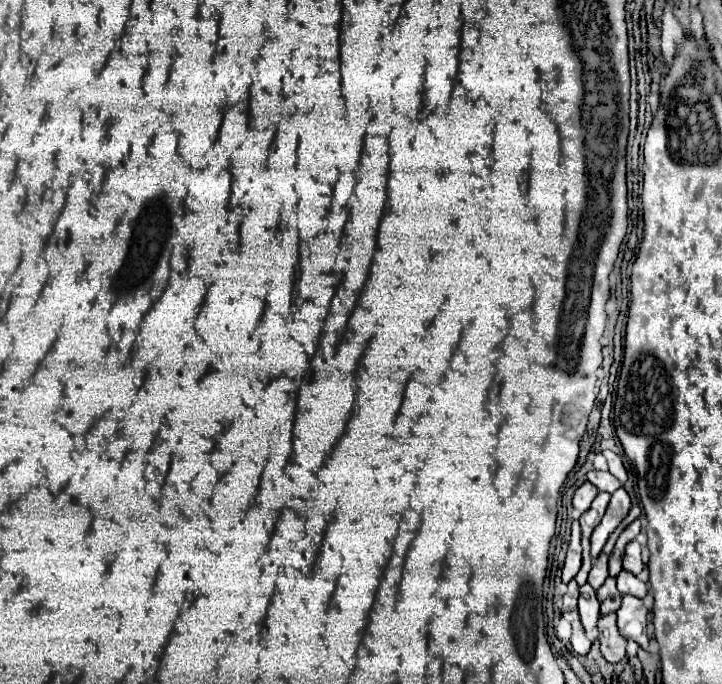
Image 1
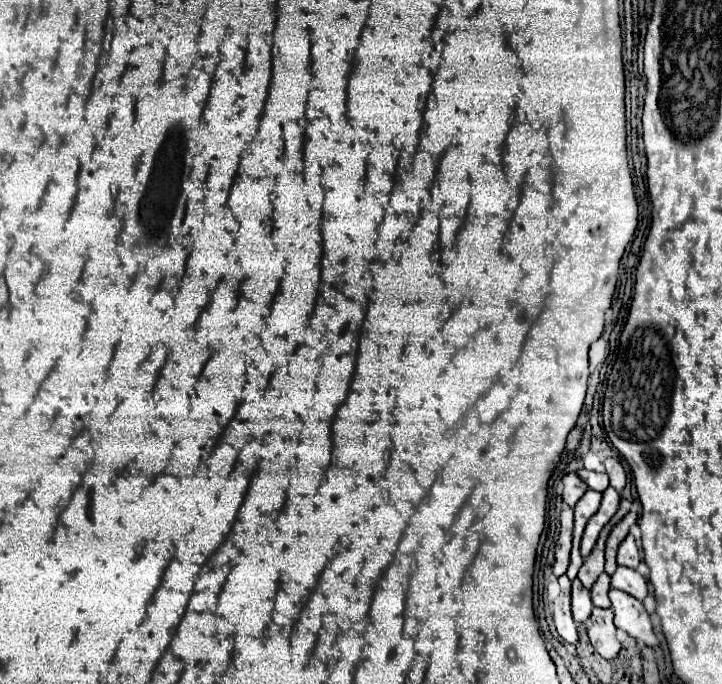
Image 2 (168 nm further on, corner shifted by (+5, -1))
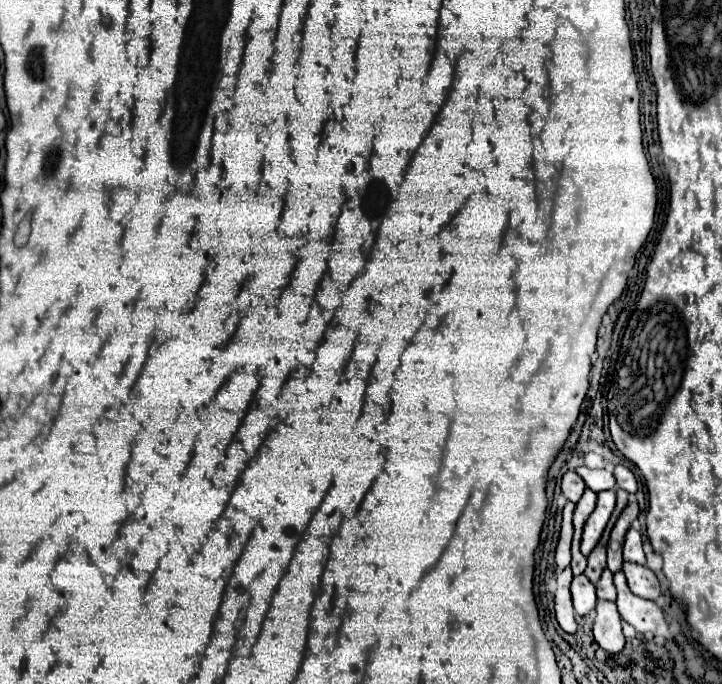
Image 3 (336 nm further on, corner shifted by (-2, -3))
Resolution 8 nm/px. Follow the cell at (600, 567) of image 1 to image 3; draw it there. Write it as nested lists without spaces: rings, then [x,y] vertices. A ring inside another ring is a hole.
[[[606,535],[600,539],[600,543],[594,547],[594,551],[588,555],[588,567],[586,567],[584,575],[592,583],[598,583],[604,567],[606,567]]]

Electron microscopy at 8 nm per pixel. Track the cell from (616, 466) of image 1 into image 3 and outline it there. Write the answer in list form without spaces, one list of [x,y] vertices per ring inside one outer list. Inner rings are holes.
[[[616,465],[616,469],[614,469],[614,477],[616,477],[616,485],[618,485],[620,489],[624,489],[624,491],[628,491],[628,493],[636,493],[638,483],[636,483],[634,473],[632,473],[628,467],[624,467],[624,465]]]

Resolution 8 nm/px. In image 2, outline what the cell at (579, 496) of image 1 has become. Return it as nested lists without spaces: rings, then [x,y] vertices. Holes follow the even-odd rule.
[[[567,473],[567,475],[561,479],[561,483],[563,483],[563,493],[561,493],[563,501],[565,501],[569,507],[575,507],[575,503],[585,495],[587,485],[585,485],[575,473]]]

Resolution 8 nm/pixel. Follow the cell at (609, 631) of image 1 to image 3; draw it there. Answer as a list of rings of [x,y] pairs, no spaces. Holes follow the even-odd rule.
[[[598,601],[594,619],[594,639],[610,655],[616,655],[624,649],[622,619],[616,609],[616,603]]]

